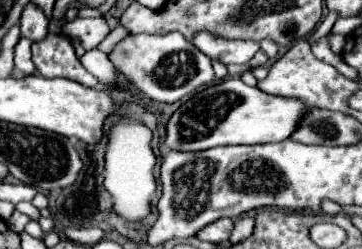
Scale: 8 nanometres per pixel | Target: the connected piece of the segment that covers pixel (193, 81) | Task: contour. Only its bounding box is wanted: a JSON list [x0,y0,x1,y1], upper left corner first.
[109,32,215,102]

